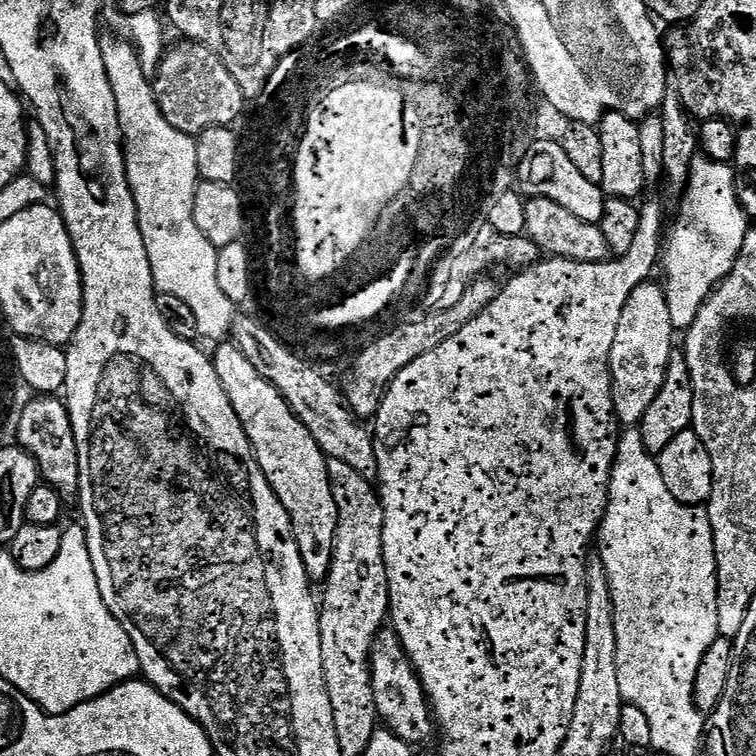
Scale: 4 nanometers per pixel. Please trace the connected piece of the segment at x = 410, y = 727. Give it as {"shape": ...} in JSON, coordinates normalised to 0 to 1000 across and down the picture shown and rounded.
{"shape":[[[508,833],[497,843],[492,857],[492,906],[497,946],[507,962],[520,968],[528,979],[554,987],[574,974],[574,948],[566,930],[566,921],[556,901],[556,893],[545,880],[545,872],[537,865],[532,849],[522,835]]]}

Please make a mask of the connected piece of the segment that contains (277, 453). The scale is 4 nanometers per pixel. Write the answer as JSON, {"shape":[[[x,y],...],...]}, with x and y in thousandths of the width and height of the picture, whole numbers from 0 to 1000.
{"shape":[[[296,452],[287,460],[291,462],[287,463],[286,471],[283,466],[286,493],[304,526],[304,537],[310,537],[310,548],[315,548],[315,553],[325,569],[328,583],[333,587],[333,599],[339,602],[339,610],[344,614],[347,627],[357,638],[362,653],[370,660],[384,685],[386,705],[392,713],[394,728],[399,733],[399,743],[402,753],[407,757],[407,766],[413,770],[433,769],[434,755],[442,738],[442,717],[447,701],[447,669],[442,664],[442,653],[437,648],[434,608],[429,597],[421,590],[421,585],[415,585],[410,569],[405,569],[405,563],[399,563],[399,558],[384,542],[378,526],[373,526],[369,516],[356,503],[347,500],[347,495],[341,495],[341,489],[336,489],[336,484],[331,484],[325,468],[320,468],[320,463],[312,459],[311,454]]]}

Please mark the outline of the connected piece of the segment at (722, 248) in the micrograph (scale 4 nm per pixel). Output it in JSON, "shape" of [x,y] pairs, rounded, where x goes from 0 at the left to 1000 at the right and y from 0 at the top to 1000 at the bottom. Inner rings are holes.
{"shape":[[[922,209],[898,270],[899,282],[896,283],[894,298],[889,302],[889,313],[885,317],[882,313],[876,328],[876,354],[878,349],[876,380],[881,405],[886,405],[886,426],[890,435],[909,437],[919,426],[923,410],[931,403],[937,390],[962,368],[971,347],[979,340],[981,320],[992,306],[992,292],[974,259],[972,226],[963,217],[952,217],[947,212]]]}

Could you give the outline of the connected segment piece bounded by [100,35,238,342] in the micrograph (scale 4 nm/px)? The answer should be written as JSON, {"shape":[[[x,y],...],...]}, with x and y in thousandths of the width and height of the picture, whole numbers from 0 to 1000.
{"shape":[[[157,46],[134,52],[135,71],[140,82],[140,98],[146,103],[146,114],[156,135],[159,152],[159,171],[164,173],[164,205],[168,208],[169,239],[177,257],[177,267],[183,278],[183,299],[188,304],[188,315],[193,320],[193,336],[198,341],[201,374],[206,378],[208,388],[229,390],[241,394],[251,405],[257,434],[275,450],[296,452],[303,448],[313,422],[313,409],[294,389],[288,380],[288,341],[287,329],[262,304],[262,294],[257,294],[257,267],[259,246],[266,242],[262,225],[262,198],[259,197],[261,181],[249,180],[225,164],[220,151],[212,144],[206,132],[206,119],[197,97],[190,94],[185,73],[168,52]]]}

